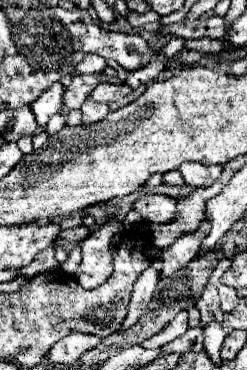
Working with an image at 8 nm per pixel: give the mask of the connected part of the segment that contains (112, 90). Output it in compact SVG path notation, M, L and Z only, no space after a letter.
M102 82L102 84L98 84L98 86L92 90L90 100L94 100L94 102L116 102L116 100L124 98L128 92L130 92L130 88L126 88L126 86L122 86L122 84Z

